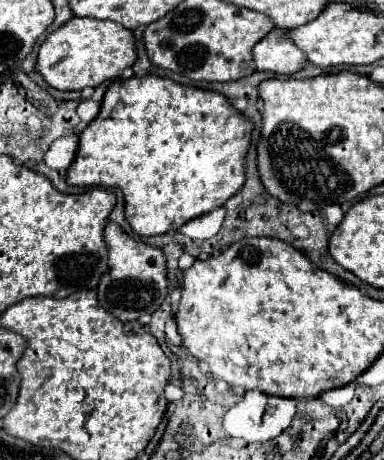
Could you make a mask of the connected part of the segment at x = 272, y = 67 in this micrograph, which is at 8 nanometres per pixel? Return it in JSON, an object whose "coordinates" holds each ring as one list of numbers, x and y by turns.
{"coordinates":[[273,29,253,47,253,61,259,71,293,75,307,59,291,41,287,41,285,29]]}

